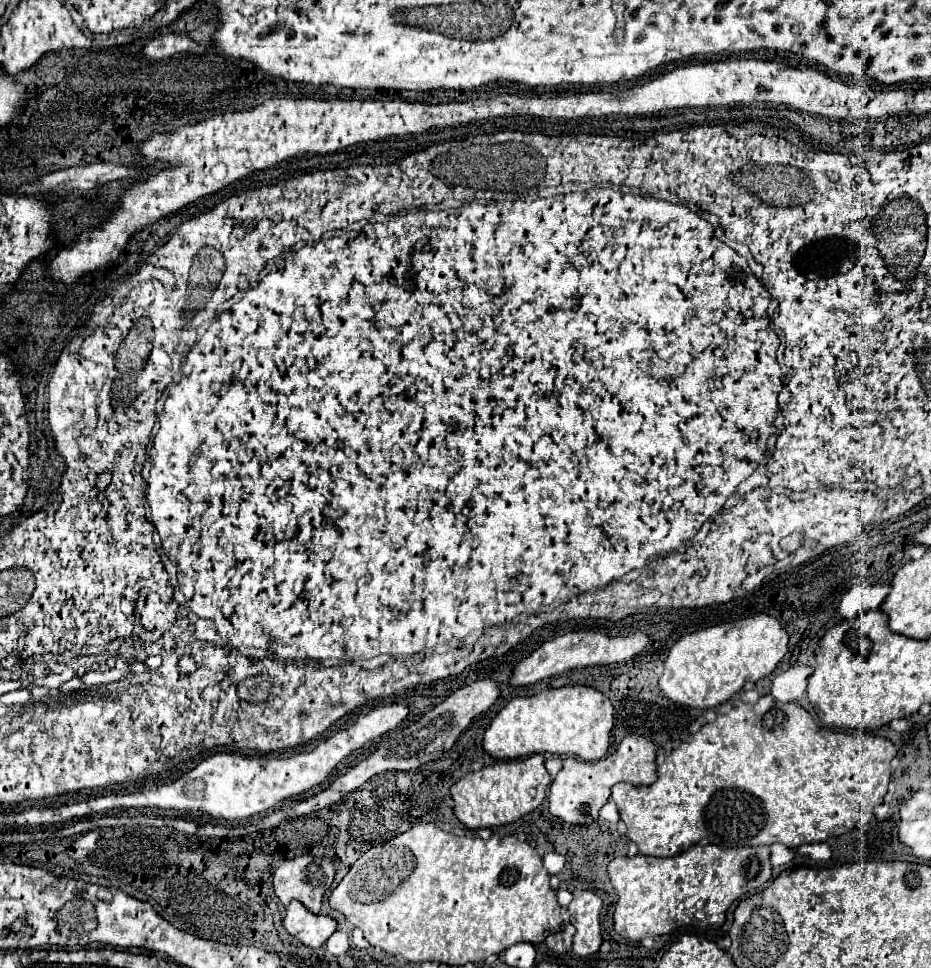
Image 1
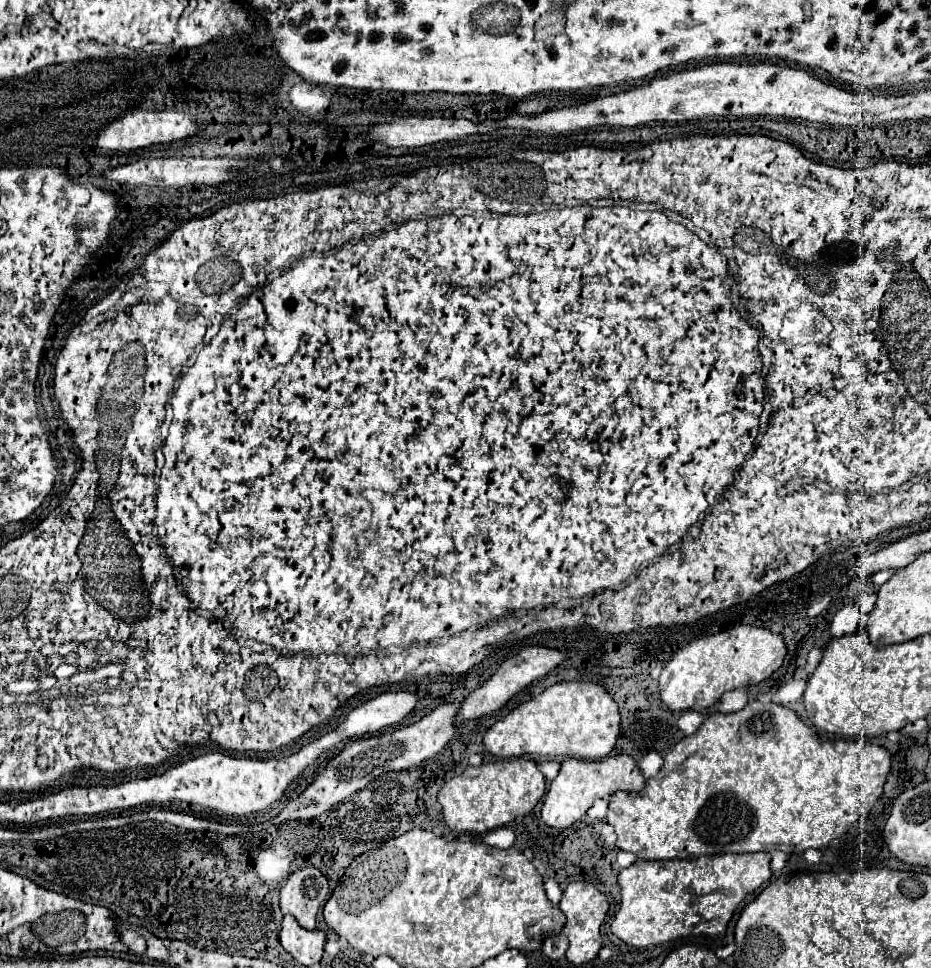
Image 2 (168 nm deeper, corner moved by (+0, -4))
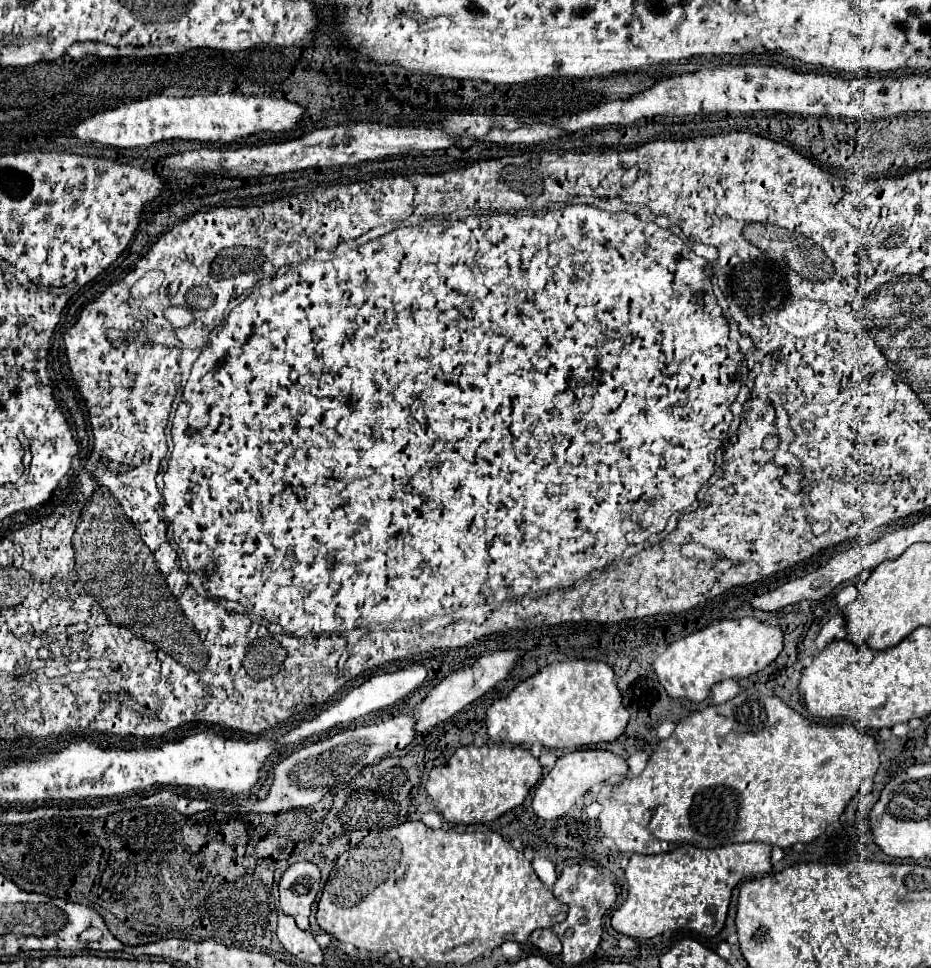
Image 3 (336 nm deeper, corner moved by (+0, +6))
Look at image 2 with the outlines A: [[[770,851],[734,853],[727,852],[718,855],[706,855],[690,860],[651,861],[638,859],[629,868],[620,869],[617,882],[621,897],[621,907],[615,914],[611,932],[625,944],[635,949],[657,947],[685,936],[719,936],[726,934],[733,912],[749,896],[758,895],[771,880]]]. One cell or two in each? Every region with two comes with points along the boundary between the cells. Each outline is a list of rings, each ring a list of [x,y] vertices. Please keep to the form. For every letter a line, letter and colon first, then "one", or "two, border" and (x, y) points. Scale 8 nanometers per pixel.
A: one

